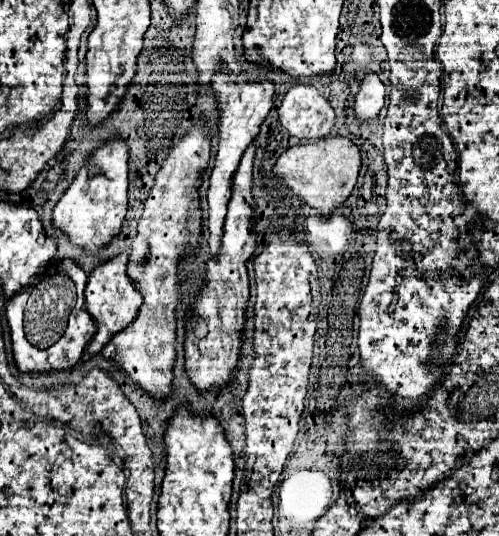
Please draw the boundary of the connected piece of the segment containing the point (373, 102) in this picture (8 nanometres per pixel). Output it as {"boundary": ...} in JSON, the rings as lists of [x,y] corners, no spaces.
{"boundary":[[[366,74],[354,100],[354,118],[358,122],[374,120],[384,108],[384,84],[378,74]]]}

